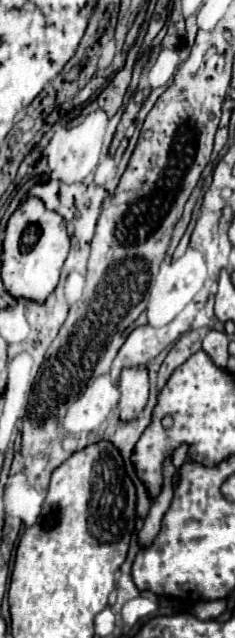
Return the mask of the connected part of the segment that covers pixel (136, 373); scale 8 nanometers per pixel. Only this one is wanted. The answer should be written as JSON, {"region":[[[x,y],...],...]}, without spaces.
{"region":[[[144,365],[124,369],[120,375],[118,387],[122,393],[120,401],[118,401],[120,419],[122,421],[136,419],[148,403],[148,389],[150,389],[148,369]]]}

